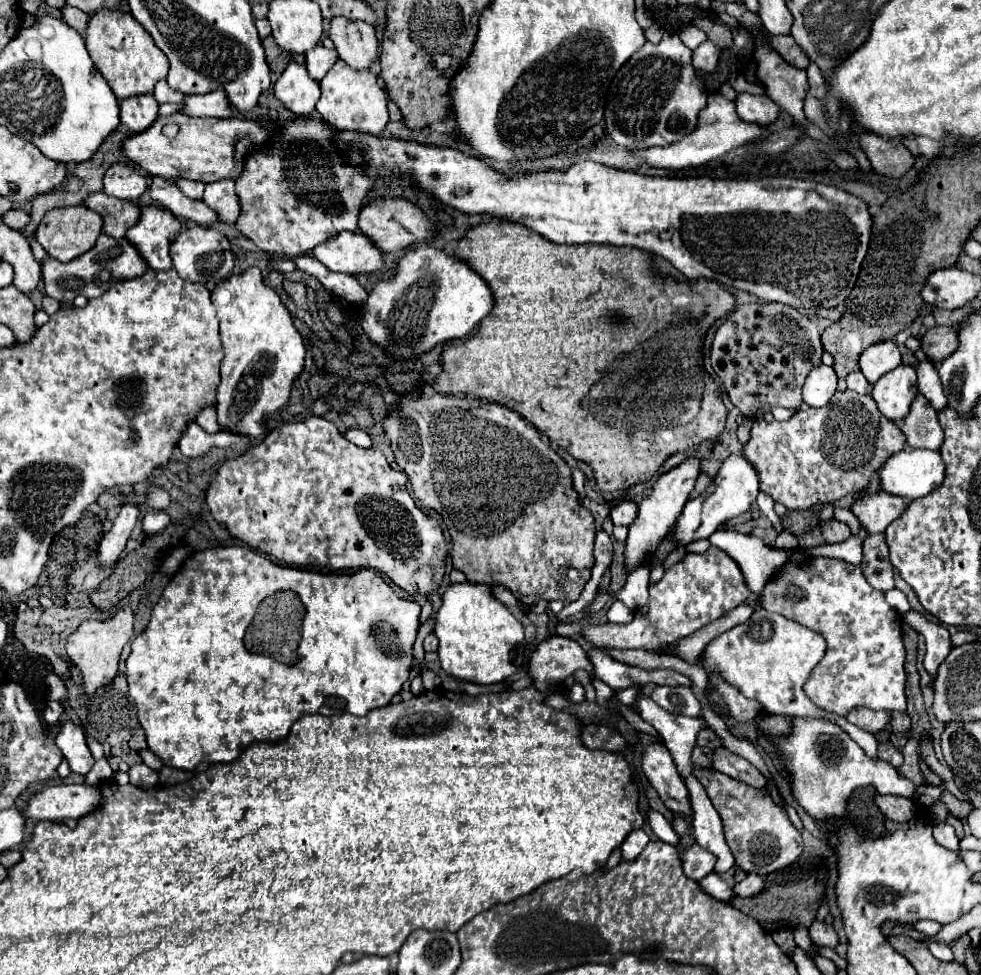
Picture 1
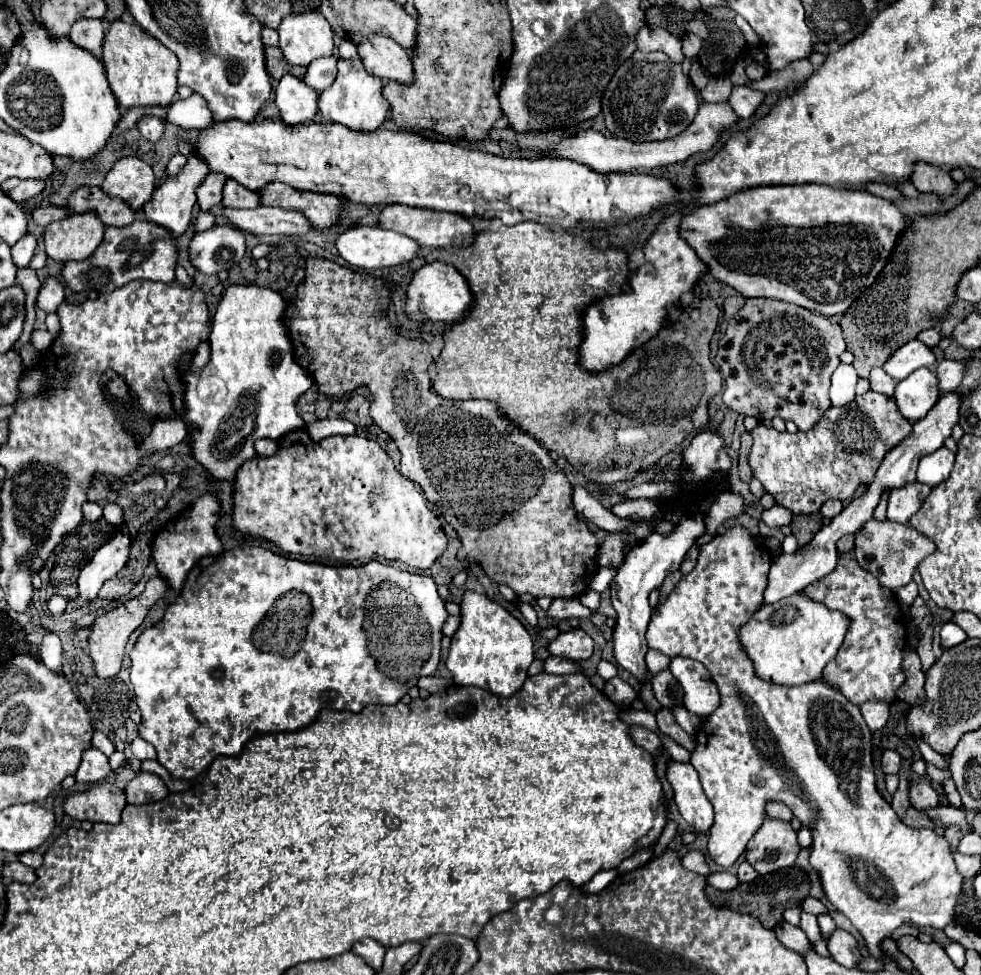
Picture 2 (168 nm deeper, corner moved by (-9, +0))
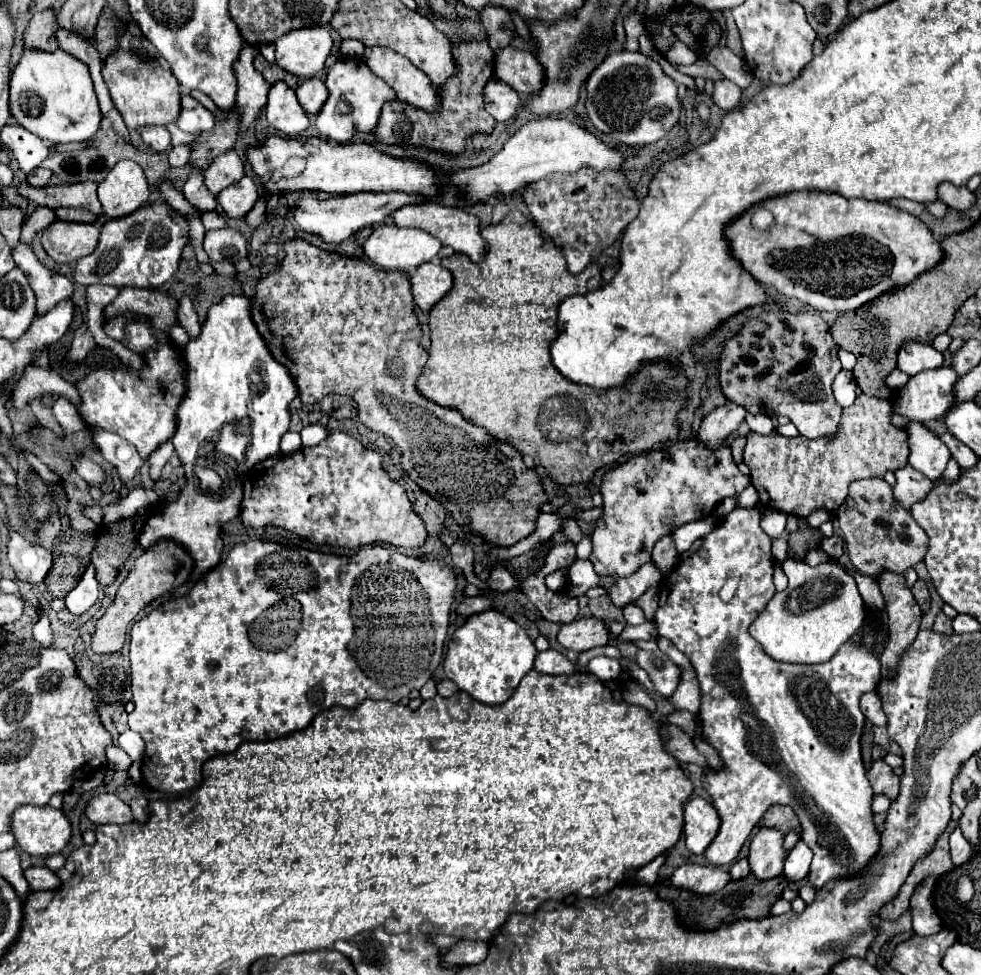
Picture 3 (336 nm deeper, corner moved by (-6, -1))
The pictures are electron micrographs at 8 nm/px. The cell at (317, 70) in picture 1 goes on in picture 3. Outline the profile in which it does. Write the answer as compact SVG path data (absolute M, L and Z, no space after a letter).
M308 78L302 84L298 84L296 94L298 94L302 108L308 114L318 114L318 110L322 108L322 104L328 98L328 88L322 78Z

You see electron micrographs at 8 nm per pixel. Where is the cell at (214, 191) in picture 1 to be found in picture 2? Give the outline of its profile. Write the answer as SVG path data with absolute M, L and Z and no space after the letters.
M229 179L223 187L223 205L231 209L253 209L259 205L259 195Z

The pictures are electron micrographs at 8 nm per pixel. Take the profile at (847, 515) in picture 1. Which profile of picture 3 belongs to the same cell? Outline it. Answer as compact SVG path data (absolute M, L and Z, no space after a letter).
M825 509L813 511L806 519L810 527L819 528L824 522L830 521L832 514Z

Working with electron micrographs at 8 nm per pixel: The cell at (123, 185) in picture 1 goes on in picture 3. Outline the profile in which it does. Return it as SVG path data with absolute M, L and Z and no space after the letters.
M134 160L118 162L98 184L98 198L106 218L120 218L148 204L150 186L144 170Z

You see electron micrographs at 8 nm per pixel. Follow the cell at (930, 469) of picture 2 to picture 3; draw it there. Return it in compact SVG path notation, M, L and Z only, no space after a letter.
M912 422L908 428L910 456L908 464L930 480L938 480L944 472L951 453L940 436L927 425Z

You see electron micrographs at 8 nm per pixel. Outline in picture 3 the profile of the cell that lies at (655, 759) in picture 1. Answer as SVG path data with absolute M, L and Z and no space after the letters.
M692 798L684 806L684 836L690 852L704 852L720 826L718 812L704 798Z

